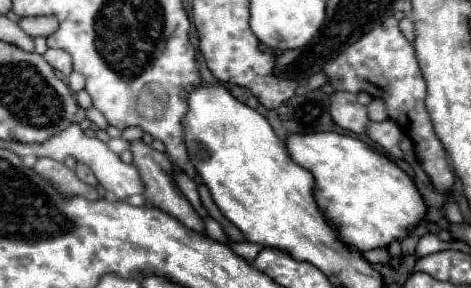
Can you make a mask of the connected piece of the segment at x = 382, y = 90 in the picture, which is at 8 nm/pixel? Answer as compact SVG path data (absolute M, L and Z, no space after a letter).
M388 17L386 23L378 25L374 31L366 33L366 37L360 37L354 45L350 45L350 49L340 53L334 61L326 63L324 73L328 75L336 91L350 91L350 93L366 91L372 97L382 99L388 107L390 119L394 119L404 129L404 135L414 143L416 157L422 169L432 179L434 187L438 191L452 189L452 183L454 183L452 167L444 159L444 147L440 139L436 137L430 115L424 107L426 81L420 73L414 47L412 43L404 39L404 35L398 29L398 21L394 17Z

